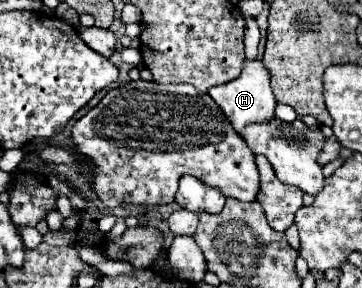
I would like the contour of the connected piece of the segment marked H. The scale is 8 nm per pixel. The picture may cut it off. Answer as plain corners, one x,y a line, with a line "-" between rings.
257,58
255,60
245,60
243,70
235,80
231,80
227,84
221,84
221,86
215,86
207,94
219,104
219,108
225,112
225,116
231,120
231,124
237,132
239,132
239,128
245,128
251,122
271,120
273,110
277,106
277,100
275,100
275,96
271,92
271,86
269,86
269,72
263,66
263,62
257,60

